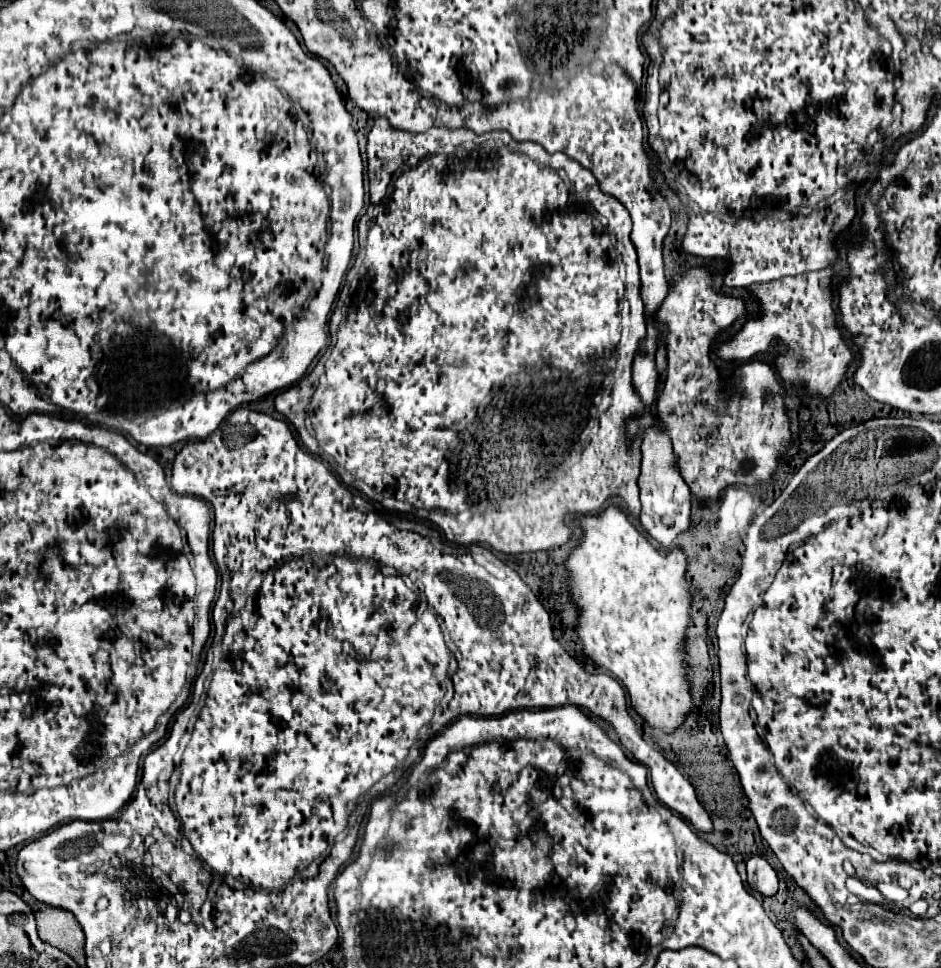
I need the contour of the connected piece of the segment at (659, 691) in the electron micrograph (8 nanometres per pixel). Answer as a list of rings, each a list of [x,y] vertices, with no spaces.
[[[607,506],[597,516],[579,516],[577,520],[581,526],[581,538],[565,560],[565,568],[569,570],[567,590],[579,606],[575,632],[583,644],[583,652],[599,668],[609,670],[623,682],[633,710],[645,720],[647,726],[673,734],[693,708],[691,682],[687,678],[689,660],[685,652],[685,630],[691,622],[693,604],[691,586],[685,580],[687,556],[679,546],[669,552],[659,552],[653,548],[619,506]]]

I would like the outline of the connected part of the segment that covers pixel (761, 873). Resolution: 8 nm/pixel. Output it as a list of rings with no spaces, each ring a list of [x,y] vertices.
[[[751,856],[747,862],[747,882],[753,890],[761,896],[775,896],[777,894],[777,874],[769,866],[769,862],[761,856]]]

